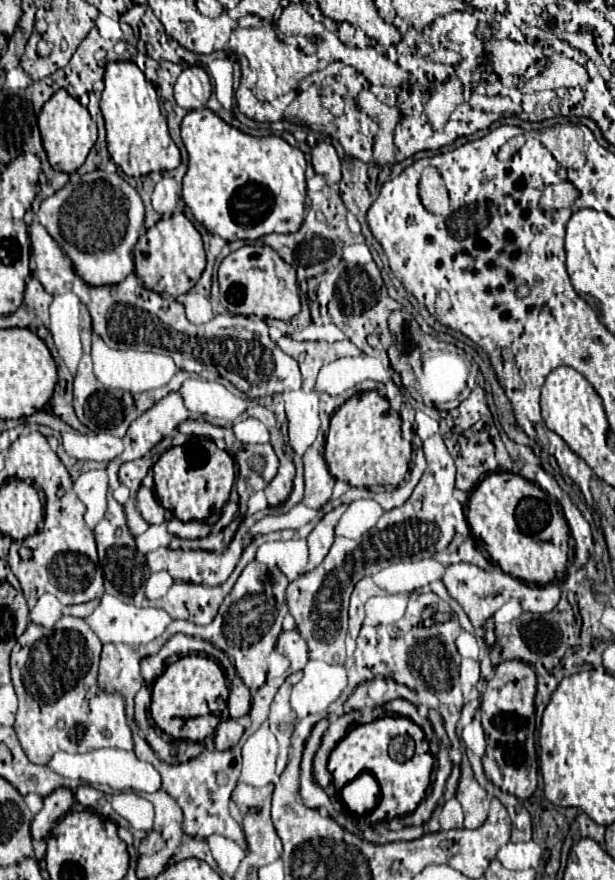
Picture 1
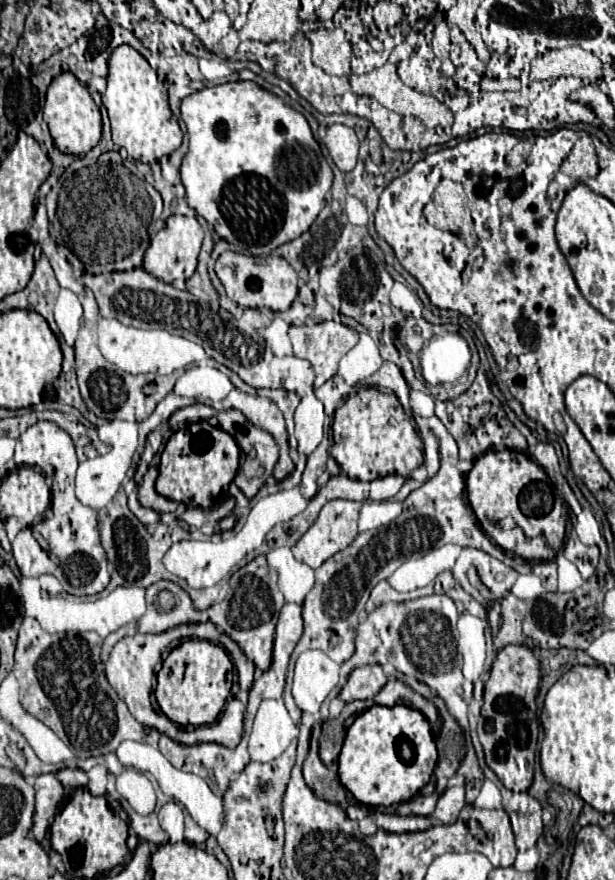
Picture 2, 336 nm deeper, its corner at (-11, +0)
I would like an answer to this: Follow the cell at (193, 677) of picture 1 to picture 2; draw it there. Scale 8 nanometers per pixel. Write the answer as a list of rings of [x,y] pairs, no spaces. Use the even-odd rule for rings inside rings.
[[[188,639],[182,641],[182,645],[178,645],[176,649],[172,649],[164,659],[158,671],[158,685],[154,695],[170,721],[182,727],[188,725],[198,727],[212,723],[218,717],[230,695],[232,681],[234,681],[234,667],[222,647],[210,641]]]

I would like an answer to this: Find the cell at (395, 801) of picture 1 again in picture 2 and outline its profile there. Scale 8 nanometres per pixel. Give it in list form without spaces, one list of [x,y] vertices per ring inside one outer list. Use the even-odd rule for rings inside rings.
[[[372,705],[346,731],[338,755],[342,785],[364,805],[390,807],[414,797],[432,777],[438,763],[436,743],[424,715],[408,705]]]

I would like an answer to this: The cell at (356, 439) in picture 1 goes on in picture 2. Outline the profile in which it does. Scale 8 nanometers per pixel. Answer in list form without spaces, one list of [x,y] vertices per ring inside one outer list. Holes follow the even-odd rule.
[[[374,387],[358,389],[356,395],[348,397],[336,409],[332,431],[334,445],[330,449],[330,455],[338,459],[338,465],[350,479],[374,481],[386,475],[410,477],[410,473],[424,461],[422,439],[418,437],[410,417],[400,407],[396,395],[382,393]]]

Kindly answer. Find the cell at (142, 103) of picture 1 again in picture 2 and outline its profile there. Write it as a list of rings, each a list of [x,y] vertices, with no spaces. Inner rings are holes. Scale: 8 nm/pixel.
[[[130,45],[112,49],[108,59],[108,85],[102,97],[104,107],[112,123],[112,141],[124,147],[132,159],[142,163],[154,163],[162,155],[170,155],[182,143],[182,131],[168,107],[166,87],[158,81],[150,63]]]

